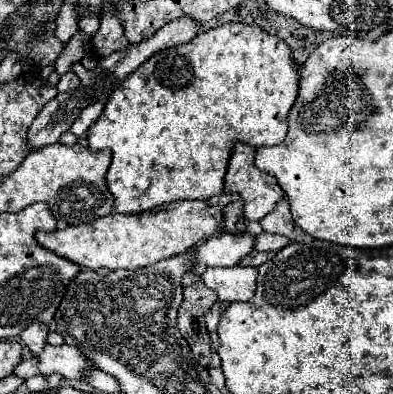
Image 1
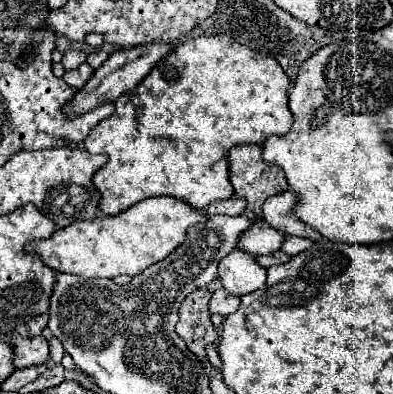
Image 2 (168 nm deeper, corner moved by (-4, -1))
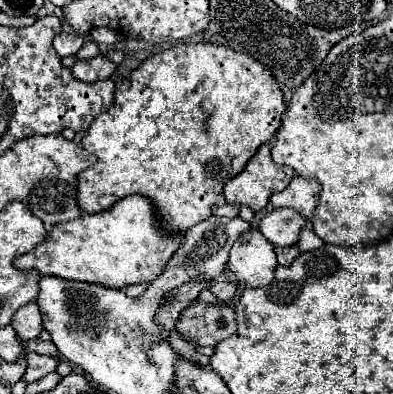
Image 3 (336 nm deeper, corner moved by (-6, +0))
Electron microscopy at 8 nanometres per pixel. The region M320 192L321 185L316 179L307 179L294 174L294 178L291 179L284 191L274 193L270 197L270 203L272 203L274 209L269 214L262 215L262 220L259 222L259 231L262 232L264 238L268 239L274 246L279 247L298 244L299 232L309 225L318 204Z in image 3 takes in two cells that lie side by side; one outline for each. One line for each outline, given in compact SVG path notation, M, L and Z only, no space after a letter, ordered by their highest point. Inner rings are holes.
M294 174L290 184L284 191L272 194L270 203L274 208L288 207L300 211L305 220L310 222L312 214L318 204L321 185L316 179L307 179Z
M274 208L269 214L262 215L259 231L274 246L287 247L298 244L299 232L309 222L304 215L293 208Z

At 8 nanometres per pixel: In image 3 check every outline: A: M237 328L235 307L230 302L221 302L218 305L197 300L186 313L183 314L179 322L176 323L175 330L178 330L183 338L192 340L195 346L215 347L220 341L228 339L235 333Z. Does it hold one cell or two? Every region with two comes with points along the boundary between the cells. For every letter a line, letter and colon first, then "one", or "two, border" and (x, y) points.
A: one

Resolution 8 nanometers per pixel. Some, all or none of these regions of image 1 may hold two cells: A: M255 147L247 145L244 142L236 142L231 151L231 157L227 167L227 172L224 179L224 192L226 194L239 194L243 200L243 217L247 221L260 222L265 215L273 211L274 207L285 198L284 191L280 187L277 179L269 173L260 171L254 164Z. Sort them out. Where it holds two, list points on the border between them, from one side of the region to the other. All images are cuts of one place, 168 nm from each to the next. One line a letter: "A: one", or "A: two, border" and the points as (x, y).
A: one

